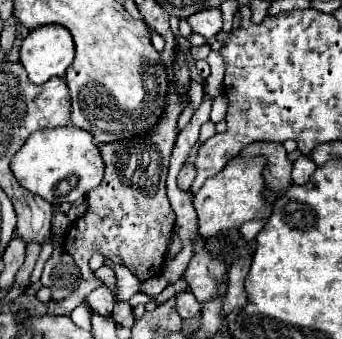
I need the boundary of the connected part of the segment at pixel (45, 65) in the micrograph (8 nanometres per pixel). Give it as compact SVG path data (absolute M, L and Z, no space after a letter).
M42 25L28 33L20 47L20 61L28 71L28 79L36 85L46 83L52 77L62 77L74 61L74 39L64 25Z

